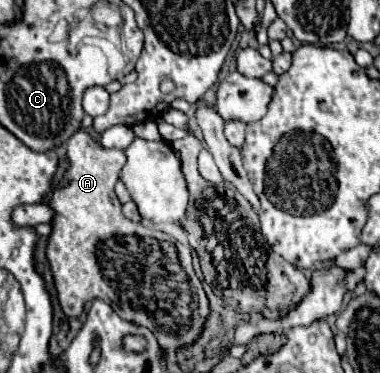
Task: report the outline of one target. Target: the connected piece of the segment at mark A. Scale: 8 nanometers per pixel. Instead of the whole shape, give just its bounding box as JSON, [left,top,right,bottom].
[46,129,210,353]

